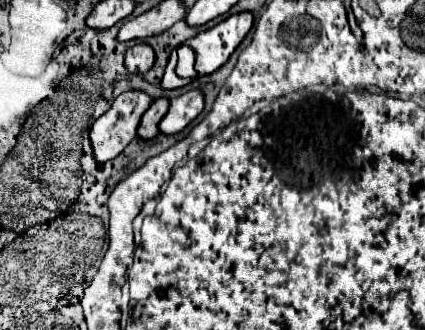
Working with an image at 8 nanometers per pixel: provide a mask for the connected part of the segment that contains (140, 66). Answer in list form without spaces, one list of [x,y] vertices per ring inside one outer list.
[[[135,43],[125,53],[125,65],[131,73],[147,73],[155,63],[155,51],[147,43]]]

